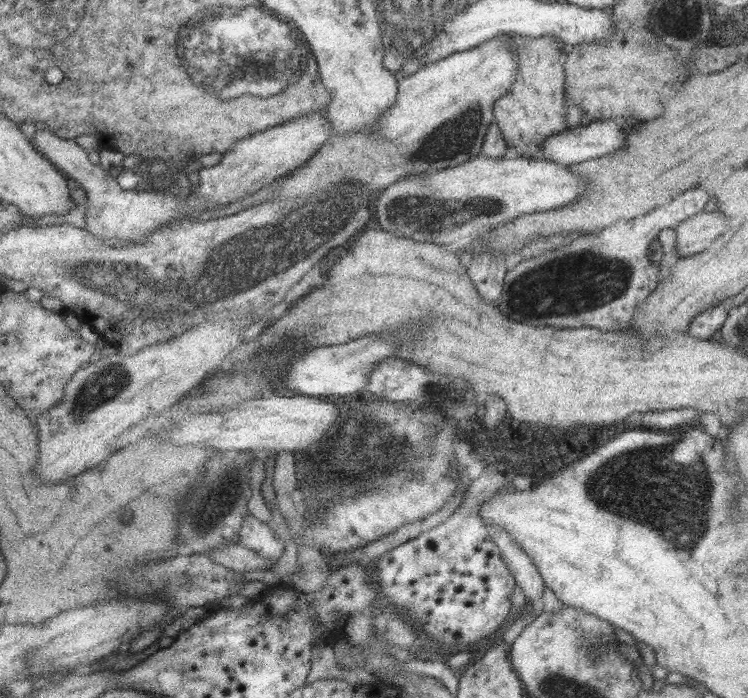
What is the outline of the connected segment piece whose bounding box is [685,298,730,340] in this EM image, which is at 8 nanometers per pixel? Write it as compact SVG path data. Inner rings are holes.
M730 298L723 299L697 313L691 323L688 324L686 332L697 339L710 339L711 335L724 323L729 310Z

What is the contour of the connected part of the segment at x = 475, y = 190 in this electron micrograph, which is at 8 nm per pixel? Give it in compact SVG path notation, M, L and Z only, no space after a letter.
M513 154L501 158L479 155L469 157L469 160L462 161L452 168L421 173L420 179L410 175L399 178L382 190L370 212L375 212L379 226L388 233L417 242L433 242L446 246L459 238L475 238L475 232L483 230L483 227L497 227L517 216L576 203L587 192L585 188L589 188L589 185L582 183L581 177L571 173L569 165L563 163Z

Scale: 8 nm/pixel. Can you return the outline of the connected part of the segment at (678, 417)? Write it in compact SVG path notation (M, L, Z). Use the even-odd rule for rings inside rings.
M693 408L657 409L651 412L641 412L639 422L645 428L665 430L665 428L681 426L681 424L693 426L699 422L702 414L701 410L693 410Z

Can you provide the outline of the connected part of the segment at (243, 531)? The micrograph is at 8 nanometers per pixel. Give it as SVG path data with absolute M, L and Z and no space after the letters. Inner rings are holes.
M246 513L238 535L241 544L263 556L267 562L275 562L283 552L284 543L273 537L270 524L259 522L250 514Z

